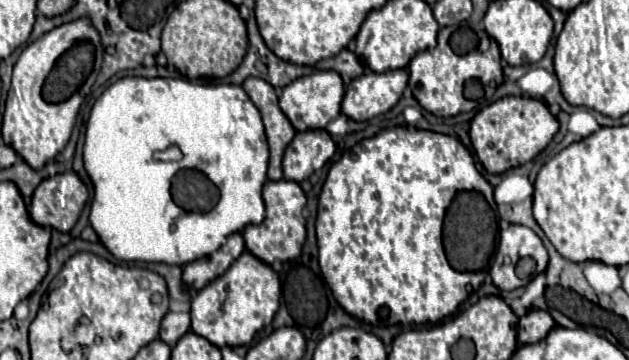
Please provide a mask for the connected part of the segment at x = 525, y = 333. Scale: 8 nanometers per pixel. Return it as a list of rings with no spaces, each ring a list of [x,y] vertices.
[[[532,310],[518,322],[518,342],[520,344],[534,344],[546,338],[546,334],[554,328],[554,320],[544,310]]]

